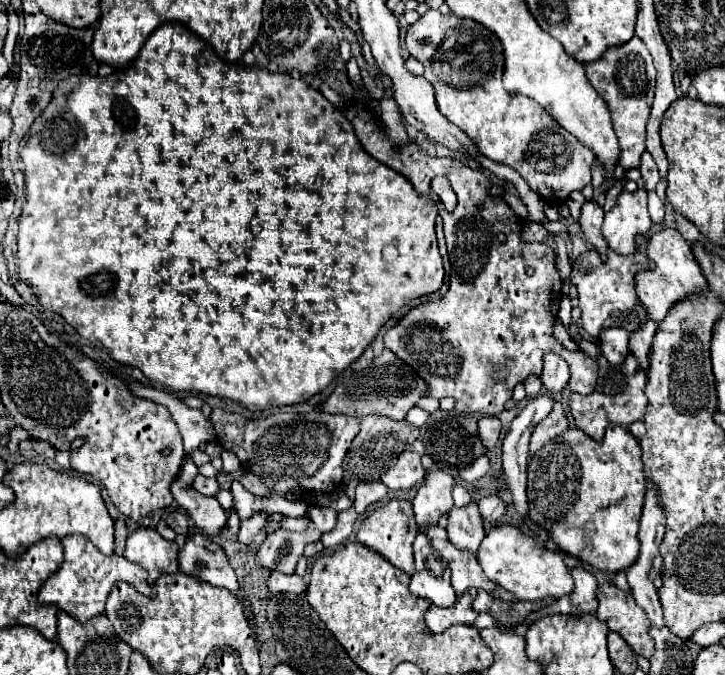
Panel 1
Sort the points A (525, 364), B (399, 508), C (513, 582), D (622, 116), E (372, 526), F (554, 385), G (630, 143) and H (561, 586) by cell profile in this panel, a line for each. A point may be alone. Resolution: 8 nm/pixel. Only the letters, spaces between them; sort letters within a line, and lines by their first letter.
A
B E
C H
D G
F

